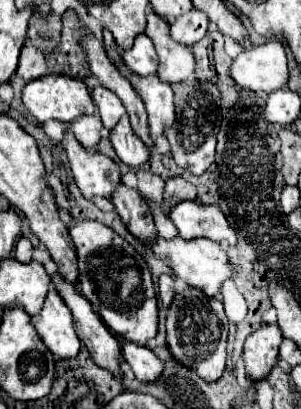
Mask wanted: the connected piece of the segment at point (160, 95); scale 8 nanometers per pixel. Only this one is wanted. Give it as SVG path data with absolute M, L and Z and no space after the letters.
M104 29L102 37L104 37L104 47L108 51L110 61L114 61L118 71L132 83L136 93L142 95L142 99L144 99L144 105L146 105L146 111L148 111L148 123L150 123L152 139L156 139L158 135L164 135L164 129L170 127L172 121L174 121L174 95L172 95L170 83L162 83L162 79L158 79L156 75L148 75L148 77L134 75L124 65L110 31Z

